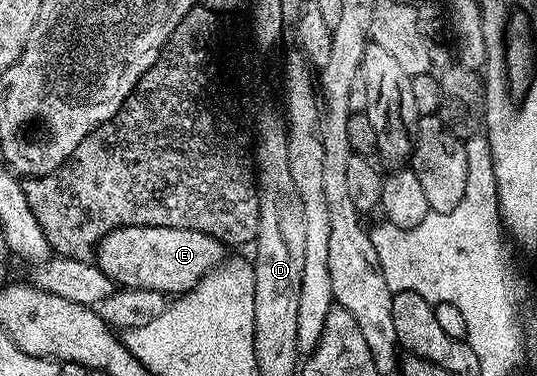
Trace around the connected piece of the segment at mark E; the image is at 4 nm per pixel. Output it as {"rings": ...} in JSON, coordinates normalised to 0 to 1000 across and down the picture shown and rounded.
{"rings":[[[236,601],[210,606],[181,649],[177,699],[207,739],[212,758],[227,766],[289,771],[307,779],[309,790],[328,793],[339,777],[354,777],[387,729],[421,699],[421,652],[371,612],[341,612],[318,601]]]}

